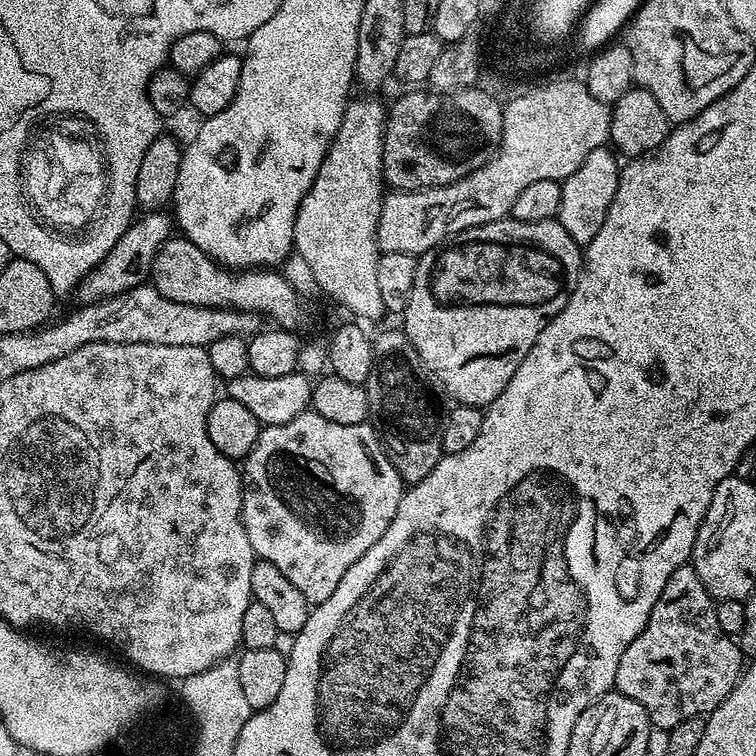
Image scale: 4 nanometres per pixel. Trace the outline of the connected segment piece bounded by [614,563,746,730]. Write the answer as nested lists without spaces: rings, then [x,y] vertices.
[[[691,563],[683,564],[674,570],[674,574],[670,574],[670,582],[666,582],[666,590],[662,590],[642,634],[626,646],[626,654],[622,654],[618,662],[614,688],[626,698],[634,698],[634,702],[646,710],[653,729],[667,730],[678,726],[678,722],[686,722],[686,718],[714,711],[740,681],[746,657],[740,651],[739,643],[724,633],[718,624],[716,603],[706,586],[702,586],[702,578],[698,578]]]

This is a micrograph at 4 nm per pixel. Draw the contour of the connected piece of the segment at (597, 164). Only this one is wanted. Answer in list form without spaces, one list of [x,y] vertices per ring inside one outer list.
[[[605,146],[598,150],[590,150],[586,162],[574,170],[560,185],[562,190],[562,206],[558,210],[556,220],[574,238],[574,242],[587,246],[598,234],[602,222],[606,218],[606,210],[610,210],[610,202],[614,202],[614,193],[618,190],[622,164],[617,153],[611,147]]]

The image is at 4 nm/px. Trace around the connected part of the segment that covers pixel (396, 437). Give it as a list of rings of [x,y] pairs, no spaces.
[[[399,327],[392,328],[389,332],[382,333],[380,337],[377,335],[375,339],[373,339],[372,349],[374,350],[374,366],[370,366],[370,378],[366,385],[368,389],[368,420],[372,427],[375,428],[377,434],[380,435],[380,441],[384,444],[384,451],[388,453],[390,462],[394,462],[394,470],[398,470],[398,474],[404,479],[405,485],[411,486],[422,482],[422,478],[426,478],[426,474],[430,474],[430,470],[434,470],[434,466],[438,466],[441,456],[444,455],[444,447],[442,446],[444,416],[442,415],[442,408],[440,412],[440,400],[436,397],[437,389],[434,387],[433,377],[426,374],[422,358],[418,358],[418,350],[414,350],[410,338]]]

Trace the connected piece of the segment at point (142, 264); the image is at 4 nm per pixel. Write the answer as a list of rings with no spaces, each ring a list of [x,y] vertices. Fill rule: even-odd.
[[[167,211],[143,213],[114,242],[114,250],[94,270],[90,270],[80,279],[74,293],[81,305],[97,304],[100,300],[108,300],[112,296],[122,294],[134,286],[145,283],[152,275],[152,263],[158,250],[166,243],[174,232],[174,220]],[[141,219],[141,220],[140,220]]]

